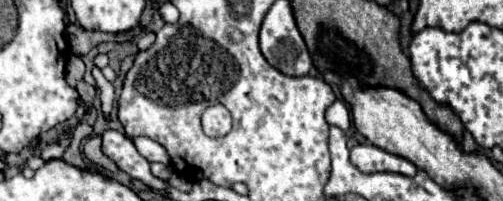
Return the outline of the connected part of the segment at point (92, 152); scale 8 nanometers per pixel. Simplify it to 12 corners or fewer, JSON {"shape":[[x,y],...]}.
{"shape":[[90,137],[84,155],[92,163],[116,173],[118,167],[102,153],[100,137]]}

